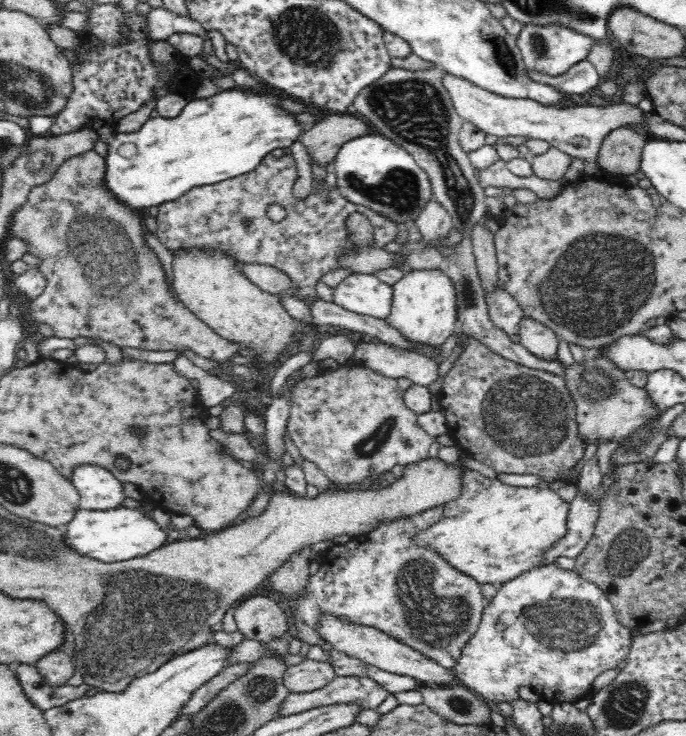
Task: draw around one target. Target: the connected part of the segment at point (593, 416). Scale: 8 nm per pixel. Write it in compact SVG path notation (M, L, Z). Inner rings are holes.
M594 357L586 362L575 362L573 366L565 367L564 379L576 403L579 434L587 444L596 438L599 438L599 442L622 441L632 434L632 430L637 430L644 422L656 416L656 409L648 399L646 389L630 385L624 374L606 359Z

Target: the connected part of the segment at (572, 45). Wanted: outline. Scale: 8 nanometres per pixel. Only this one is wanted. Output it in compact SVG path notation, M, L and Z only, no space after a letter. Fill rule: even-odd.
M524 26L522 34L518 36L516 43L522 50L522 57L526 63L526 69L536 70L547 76L561 76L588 55L590 48L595 44L594 40L579 34L578 31L566 28L546 28L544 26Z

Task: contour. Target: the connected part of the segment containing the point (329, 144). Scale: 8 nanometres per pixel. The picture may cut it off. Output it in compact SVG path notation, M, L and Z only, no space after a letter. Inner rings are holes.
M350 114L328 115L310 130L305 130L300 141L311 158L311 164L326 168L335 162L343 144L362 135L368 135L368 126L362 120Z

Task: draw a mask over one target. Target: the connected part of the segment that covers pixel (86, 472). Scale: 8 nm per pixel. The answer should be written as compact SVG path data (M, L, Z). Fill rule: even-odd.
M80 465L74 469L70 481L80 493L80 509L111 510L122 507L122 500L126 498L122 483L100 466Z

